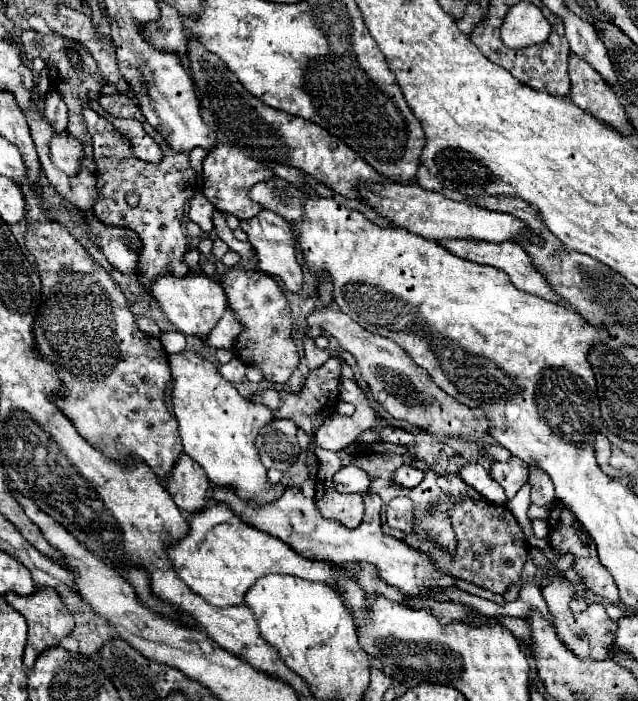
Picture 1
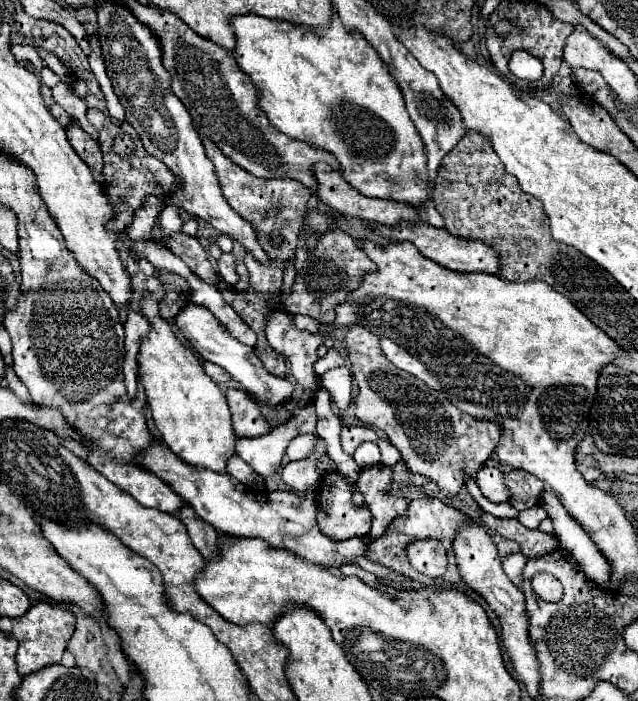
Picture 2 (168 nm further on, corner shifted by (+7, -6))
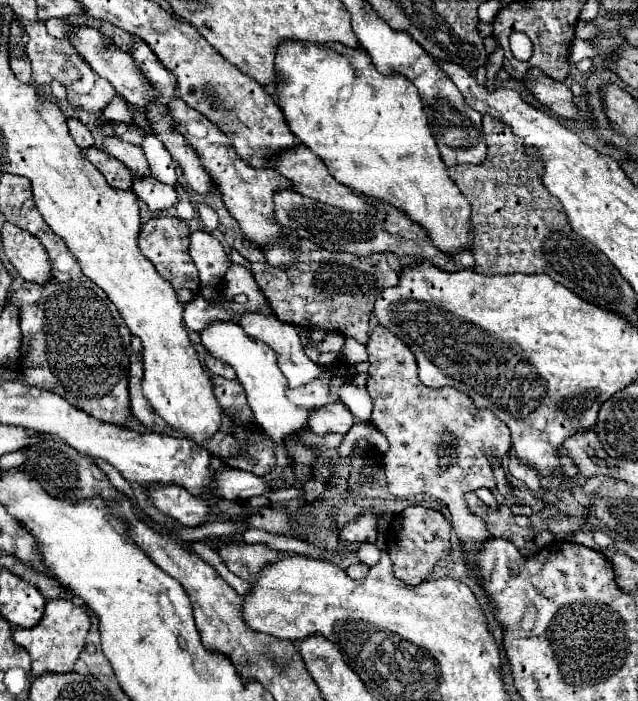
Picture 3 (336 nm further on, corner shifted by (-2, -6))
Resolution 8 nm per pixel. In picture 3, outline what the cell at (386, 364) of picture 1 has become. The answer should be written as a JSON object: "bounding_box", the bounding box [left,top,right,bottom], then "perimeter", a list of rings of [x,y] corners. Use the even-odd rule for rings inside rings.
{"bounding_box":[366,326,510,586],"perimeter":[[[376,326],[370,334],[366,348],[370,362],[366,390],[374,402],[368,422],[390,442],[390,450],[384,454],[388,490],[396,498],[430,494],[448,506],[468,576],[482,586],[476,556],[492,534],[486,522],[470,512],[464,494],[478,488],[496,488],[492,468],[494,462],[502,462],[510,450],[510,430],[490,410],[476,410],[468,394],[456,388],[432,390],[424,386],[418,380],[416,360],[410,348],[382,326]]]}

